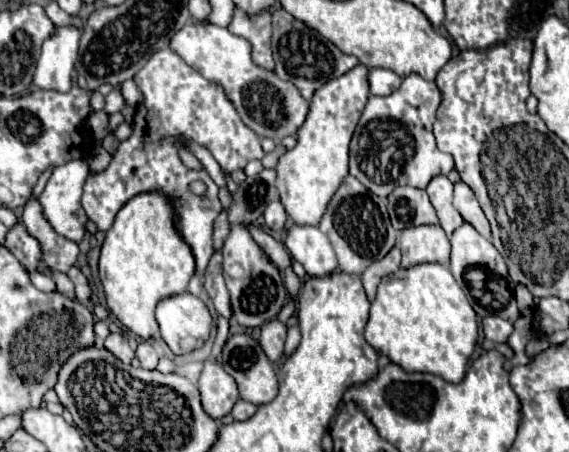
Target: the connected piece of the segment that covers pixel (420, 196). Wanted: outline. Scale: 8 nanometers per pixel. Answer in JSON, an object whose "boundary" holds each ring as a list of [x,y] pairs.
{"boundary":[[[414,186],[394,188],[394,192],[388,196],[388,214],[392,226],[398,230],[436,222],[436,214],[426,190],[418,190]]]}

